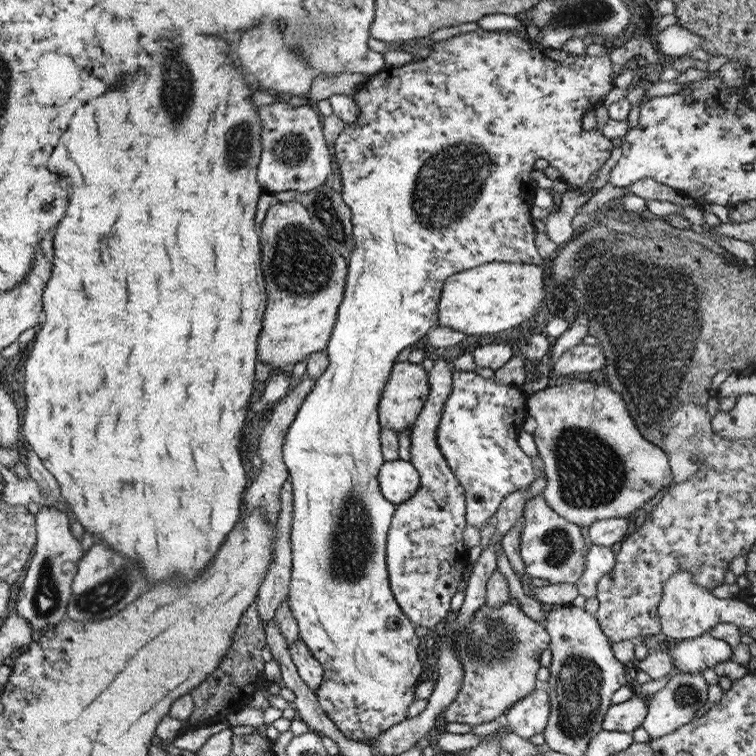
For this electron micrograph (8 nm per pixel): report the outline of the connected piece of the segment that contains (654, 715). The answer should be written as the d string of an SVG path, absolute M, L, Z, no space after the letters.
M678 672L656 694L647 697L647 715L641 725L648 732L649 738L663 737L690 722L694 714L708 702L708 685L700 672Z

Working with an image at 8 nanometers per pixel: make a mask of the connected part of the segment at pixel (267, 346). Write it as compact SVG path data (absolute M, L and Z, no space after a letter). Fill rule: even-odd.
M295 201L273 202L260 228L261 269L266 282L268 304L258 340L258 359L271 368L295 365L313 352L326 349L334 331L345 292L347 260L318 232L304 206Z

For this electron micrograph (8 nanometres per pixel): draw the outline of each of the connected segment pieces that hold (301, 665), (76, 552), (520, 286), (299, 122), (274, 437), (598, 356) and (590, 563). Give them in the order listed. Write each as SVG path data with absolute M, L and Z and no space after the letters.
M300 638L294 644L289 645L289 653L300 678L310 688L310 691L316 692L321 686L324 674L320 662L314 658L313 654L310 654L310 650L306 648L306 644Z
M41 507L36 514L36 551L31 555L22 586L18 590L18 601L12 604L18 616L30 624L32 632L45 632L66 617L66 605L72 593L72 579L78 571L78 563L83 558L81 542L70 531L71 514L60 512L58 508Z
M490 262L453 274L445 280L440 294L438 326L450 327L467 335L482 335L518 327L522 322L535 324L542 308L546 306L546 296L549 295L544 280L546 274L540 266L518 262Z
M278 101L258 107L258 118L262 124L262 152L261 162L257 166L257 178L265 192L275 194L295 190L306 193L325 184L332 170L332 148L324 139L316 110L308 103L293 106L290 102Z
M303 377L300 384L292 388L284 398L279 400L277 408L273 410L270 422L264 426L262 438L260 438L260 450L257 454L262 459L262 468L258 478L248 486L244 492L243 498L243 515L250 513L254 509L264 509L268 519L277 523L277 517L280 512L280 492L283 490L284 484L289 481L290 474L287 470L286 463L283 459L283 445L288 429L294 422L295 417L300 411L302 403L307 398L307 394L312 390L316 379Z
M582 342L564 351L553 367L549 386L557 383L558 379L576 374L577 372L592 372L603 368L606 356L600 345L586 345Z
M592 545L585 557L585 568L582 577L576 583L579 594L586 598L596 597L596 585L615 566L615 547Z

